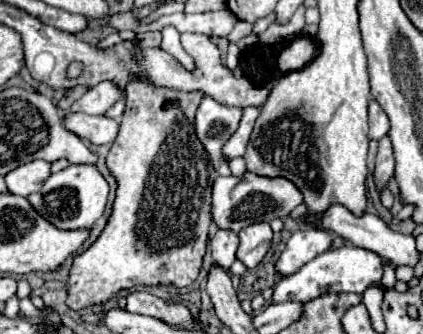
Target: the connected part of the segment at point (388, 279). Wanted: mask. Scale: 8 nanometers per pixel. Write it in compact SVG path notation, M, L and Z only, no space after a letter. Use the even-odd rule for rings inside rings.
M383 258L383 280L381 280L381 284L385 286L385 290L391 290L393 286L395 286L395 282L397 282L397 278L395 278L395 264L391 262L391 260L387 260L387 258Z

